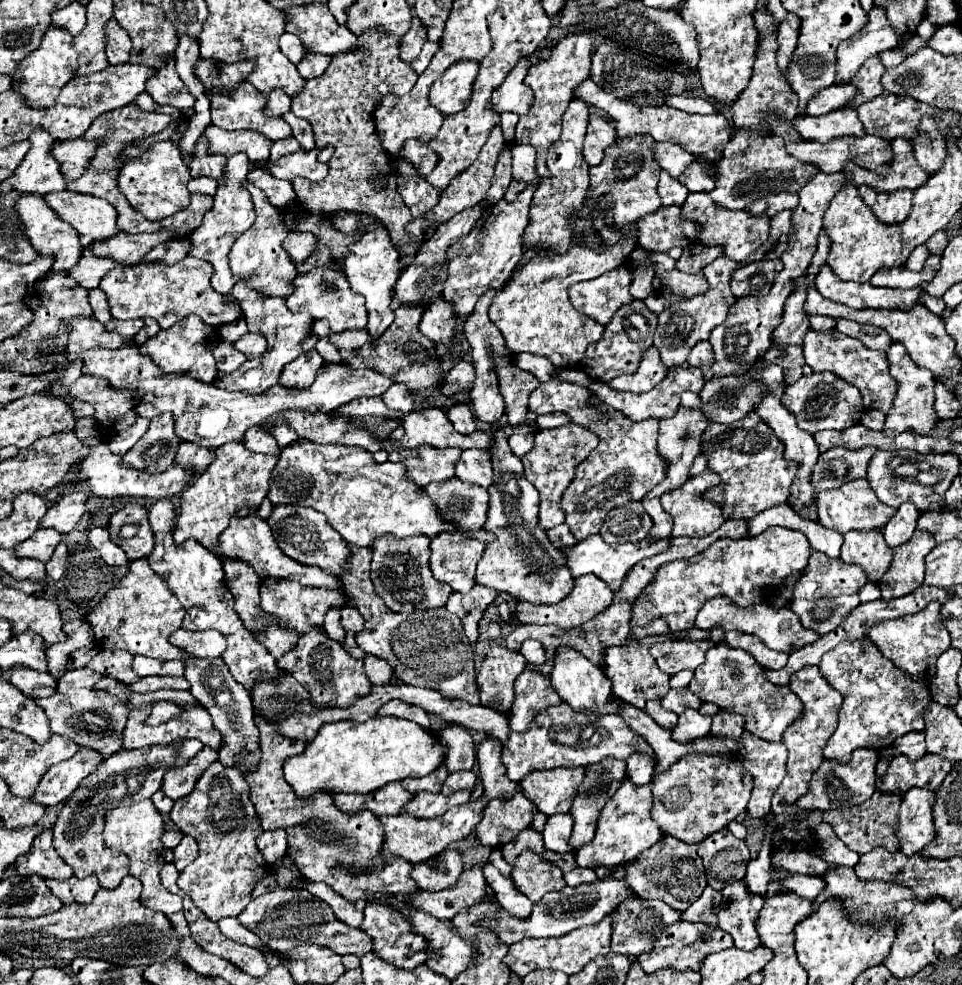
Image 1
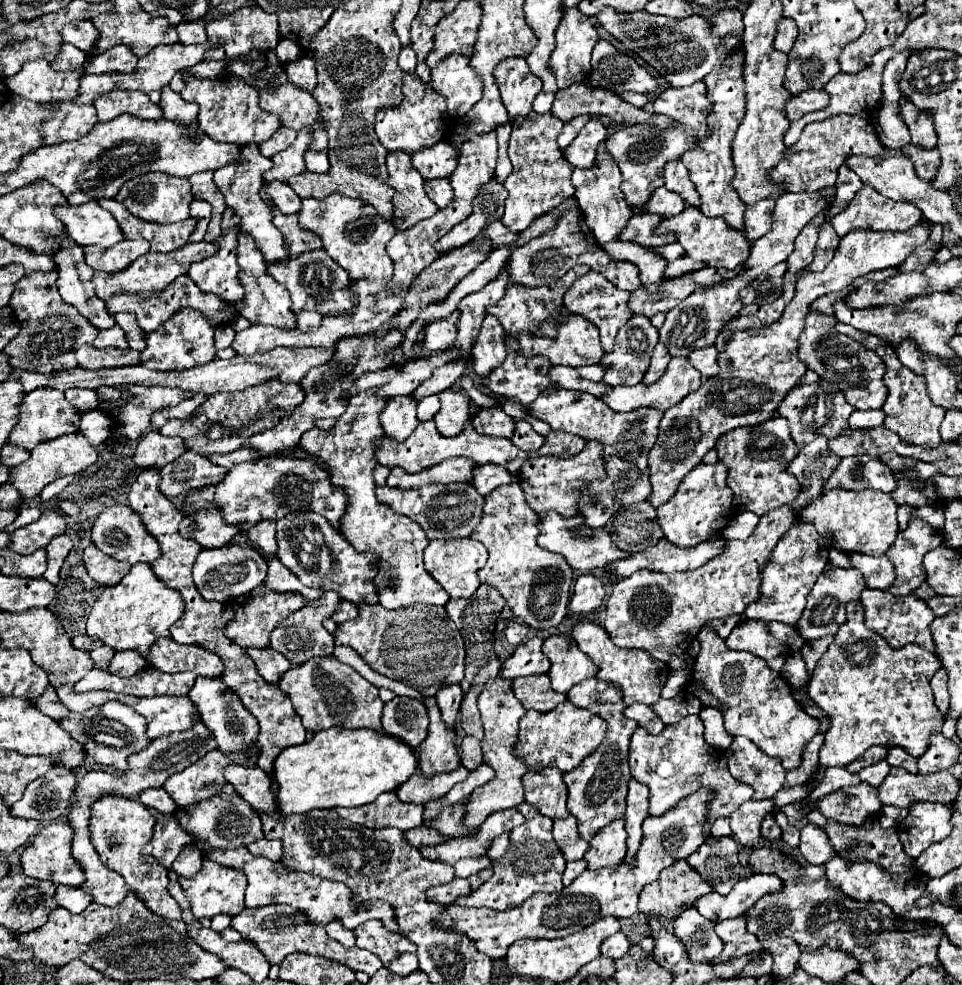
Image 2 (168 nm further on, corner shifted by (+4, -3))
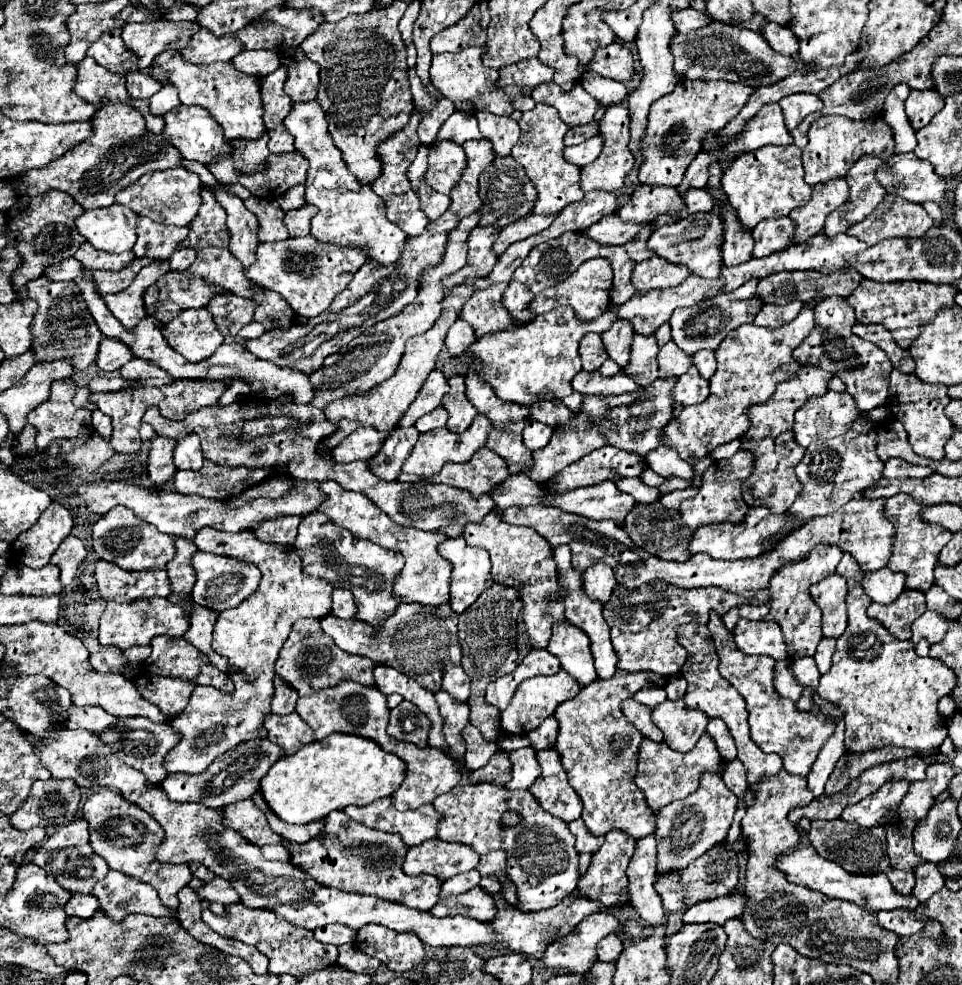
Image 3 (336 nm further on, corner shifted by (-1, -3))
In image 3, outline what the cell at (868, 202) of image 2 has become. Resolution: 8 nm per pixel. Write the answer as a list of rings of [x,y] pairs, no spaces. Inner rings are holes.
[[[887,194],[877,212],[851,226],[847,234],[863,240],[865,244],[877,244],[887,238],[917,238],[931,226],[935,226],[935,220],[923,210],[923,206]]]

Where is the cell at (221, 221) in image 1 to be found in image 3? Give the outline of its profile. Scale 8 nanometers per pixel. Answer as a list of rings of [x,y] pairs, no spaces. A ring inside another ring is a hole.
[[[221,294],[209,302],[207,310],[213,314],[215,326],[223,336],[237,336],[245,324],[253,322],[255,302],[235,294]]]

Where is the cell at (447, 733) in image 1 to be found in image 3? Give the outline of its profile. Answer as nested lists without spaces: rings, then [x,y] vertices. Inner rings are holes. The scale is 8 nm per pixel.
[[[445,666],[443,668],[443,690],[453,694],[457,700],[469,698],[469,676],[463,672],[461,666]]]

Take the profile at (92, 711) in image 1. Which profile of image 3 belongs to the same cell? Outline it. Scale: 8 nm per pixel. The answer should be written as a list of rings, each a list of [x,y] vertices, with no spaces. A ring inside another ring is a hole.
[[[119,718],[117,726],[109,728],[101,734],[101,740],[107,744],[117,744],[117,756],[123,756],[123,762],[141,770],[149,782],[161,784],[167,778],[167,770],[163,768],[163,760],[175,744],[179,744],[181,736],[171,728],[171,724],[155,724],[147,718]]]

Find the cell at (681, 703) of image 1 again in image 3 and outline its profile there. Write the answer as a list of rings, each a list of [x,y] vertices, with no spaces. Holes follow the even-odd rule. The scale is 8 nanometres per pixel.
[[[665,700],[651,712],[655,726],[663,732],[665,742],[677,752],[689,752],[705,734],[709,718],[699,710],[685,708],[683,700]]]

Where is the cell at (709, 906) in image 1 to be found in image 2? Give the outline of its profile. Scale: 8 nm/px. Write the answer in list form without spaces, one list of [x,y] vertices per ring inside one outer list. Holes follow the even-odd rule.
[[[686,908],[674,920],[674,934],[684,942],[688,956],[696,962],[710,962],[722,952],[722,940],[714,932],[714,924],[696,908]]]

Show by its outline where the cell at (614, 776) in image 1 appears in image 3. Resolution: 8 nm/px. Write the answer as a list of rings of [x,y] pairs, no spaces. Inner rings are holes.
[[[617,670],[609,680],[593,680],[575,698],[563,702],[555,710],[555,718],[559,722],[555,748],[561,754],[571,786],[583,800],[581,818],[595,836],[621,830],[627,836],[641,840],[643,836],[655,832],[655,812],[647,808],[643,792],[639,792],[633,782],[643,736],[621,712],[621,702],[633,698],[633,694],[647,684],[647,672]]]

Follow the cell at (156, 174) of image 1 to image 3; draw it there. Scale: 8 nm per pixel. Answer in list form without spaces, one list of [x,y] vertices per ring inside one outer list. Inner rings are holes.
[[[175,166],[161,172],[143,174],[135,184],[127,186],[117,196],[117,204],[129,206],[139,216],[147,216],[159,224],[173,224],[173,226],[189,226],[191,220],[197,216],[201,206],[201,180],[197,174],[189,172],[183,166]]]

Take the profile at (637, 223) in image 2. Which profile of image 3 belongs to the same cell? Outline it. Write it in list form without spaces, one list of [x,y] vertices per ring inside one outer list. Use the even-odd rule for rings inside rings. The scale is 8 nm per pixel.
[[[617,214],[603,216],[603,220],[595,222],[585,234],[599,244],[627,244],[641,230],[641,224],[627,224]]]

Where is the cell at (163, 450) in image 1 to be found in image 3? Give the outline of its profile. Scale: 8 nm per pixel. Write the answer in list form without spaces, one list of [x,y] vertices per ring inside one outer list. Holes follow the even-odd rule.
[[[189,434],[177,442],[175,448],[175,466],[177,470],[199,470],[203,466],[203,454],[199,448],[199,436]]]

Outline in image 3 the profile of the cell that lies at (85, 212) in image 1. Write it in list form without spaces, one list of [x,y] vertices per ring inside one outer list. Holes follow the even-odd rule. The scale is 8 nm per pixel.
[[[119,204],[107,208],[89,210],[75,220],[81,236],[97,250],[103,252],[125,252],[131,250],[137,240],[139,216]]]

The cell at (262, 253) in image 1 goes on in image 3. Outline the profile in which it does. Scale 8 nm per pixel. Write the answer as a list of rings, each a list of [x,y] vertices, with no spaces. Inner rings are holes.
[[[261,136],[259,140],[231,140],[233,154],[235,154],[235,166],[241,172],[259,172],[271,154],[267,148],[269,136]]]

